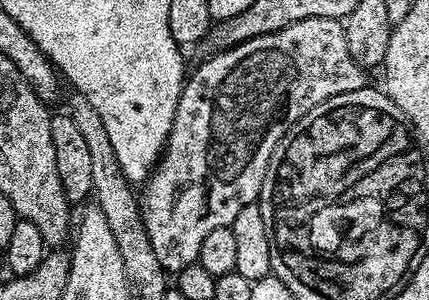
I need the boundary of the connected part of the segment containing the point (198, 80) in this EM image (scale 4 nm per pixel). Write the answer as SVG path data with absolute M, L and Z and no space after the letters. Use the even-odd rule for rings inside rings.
M302 19L293 25L289 25L280 31L265 33L261 37L253 37L249 41L239 43L236 47L219 49L214 52L212 59L207 59L195 72L190 72L189 78L184 82L183 92L177 105L177 113L173 117L173 129L169 133L167 143L163 146L163 153L155 165L151 178L147 180L141 191L141 210L144 227L148 233L153 253L156 254L164 270L167 273L177 273L189 265L198 263L201 253L201 241L213 229L230 227L231 222L245 209L245 205L256 202L259 198L259 190L265 181L265 169L269 165L269 157L273 157L273 149L281 141L281 137L295 124L298 119L305 117L309 109L313 109L321 101L329 97L337 97L341 93L349 93L353 89L361 89L368 86L368 72L360 67L359 62L349 53L349 41L345 41L345 29L338 19Z

